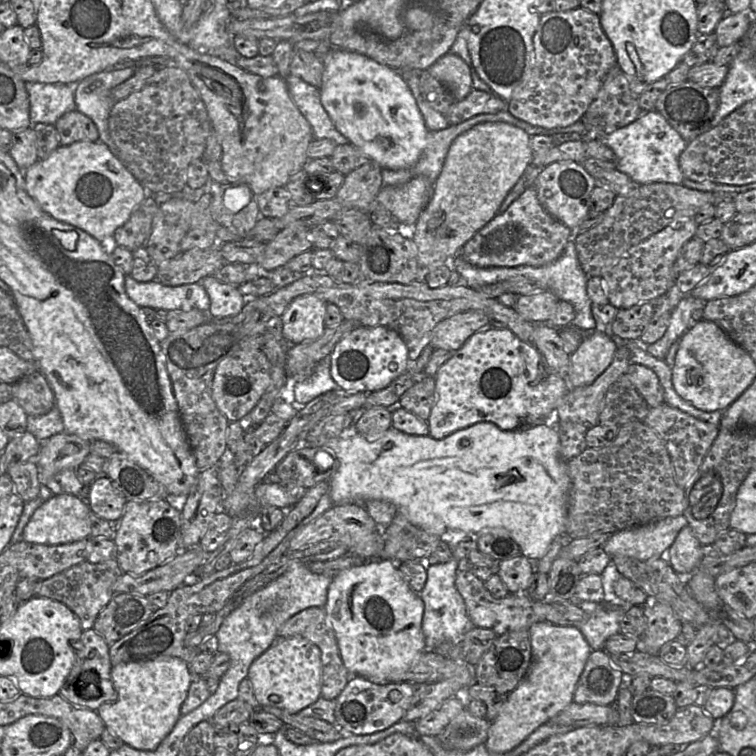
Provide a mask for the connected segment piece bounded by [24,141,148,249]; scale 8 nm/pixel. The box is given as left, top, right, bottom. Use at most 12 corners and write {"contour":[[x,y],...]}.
{"contour":[[100,141],[25,172],[54,219],[108,249],[147,189]]}

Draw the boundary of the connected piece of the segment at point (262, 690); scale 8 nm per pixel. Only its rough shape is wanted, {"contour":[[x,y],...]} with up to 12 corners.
{"contour":[[278,638],[251,664],[259,706],[298,713],[321,696],[321,651]]}

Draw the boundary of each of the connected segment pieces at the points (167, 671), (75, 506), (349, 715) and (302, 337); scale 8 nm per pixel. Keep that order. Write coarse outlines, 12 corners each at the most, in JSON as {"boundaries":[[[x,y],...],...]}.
{"boundaries":[[[159,657],[112,666],[96,713],[125,744],[154,751],[193,680]],[[71,494],[40,505],[22,541],[66,544],[91,536],[90,508]],[[351,676],[336,723],[355,735],[403,719],[416,686]],[[313,294],[293,299],[281,315],[284,340],[322,336],[326,305]]]}

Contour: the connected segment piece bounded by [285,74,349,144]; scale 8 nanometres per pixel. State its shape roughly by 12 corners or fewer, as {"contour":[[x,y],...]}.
{"contour":[[289,74],[289,93],[314,139],[346,144],[319,88]]}

